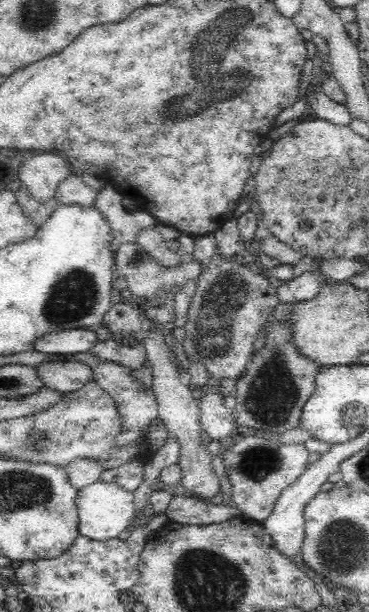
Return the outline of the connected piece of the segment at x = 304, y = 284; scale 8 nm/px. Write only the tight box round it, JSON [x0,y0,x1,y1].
[277,268,328,304]

